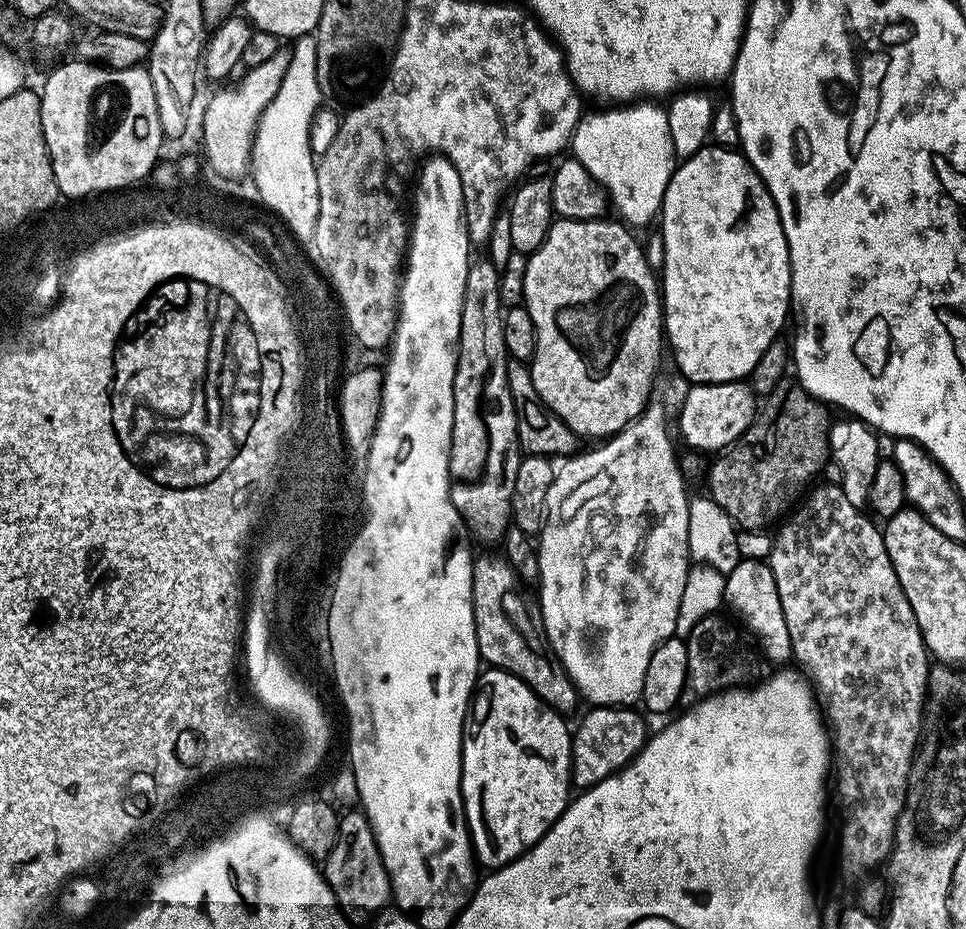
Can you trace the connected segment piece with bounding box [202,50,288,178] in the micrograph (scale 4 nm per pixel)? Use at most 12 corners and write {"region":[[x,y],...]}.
{"region":[[277,50],[217,87],[202,114],[220,172],[249,171],[256,122],[286,74]]}

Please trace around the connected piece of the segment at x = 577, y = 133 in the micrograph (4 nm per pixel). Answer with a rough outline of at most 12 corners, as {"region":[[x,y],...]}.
{"region":[[656,102],[581,115],[570,152],[625,225],[657,219],[678,163]]}

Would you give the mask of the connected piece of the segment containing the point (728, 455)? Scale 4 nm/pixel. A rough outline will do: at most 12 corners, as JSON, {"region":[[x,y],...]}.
{"region":[[799,383],[763,397],[713,459],[737,529],[775,525],[830,460],[829,409]]}

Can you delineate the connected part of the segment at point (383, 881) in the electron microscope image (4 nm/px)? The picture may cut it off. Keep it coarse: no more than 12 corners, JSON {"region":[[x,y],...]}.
{"region":[[340,816],[322,864],[341,908],[375,913],[390,878],[368,817]]}

